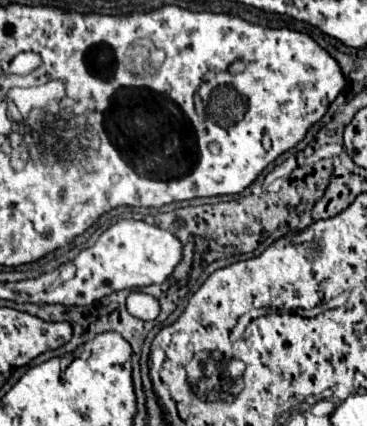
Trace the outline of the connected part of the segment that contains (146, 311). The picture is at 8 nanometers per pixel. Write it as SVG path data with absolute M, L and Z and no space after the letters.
M132 292L126 300L126 308L134 318L140 318L140 320L156 320L160 312L158 302L154 302L150 296L142 292Z

